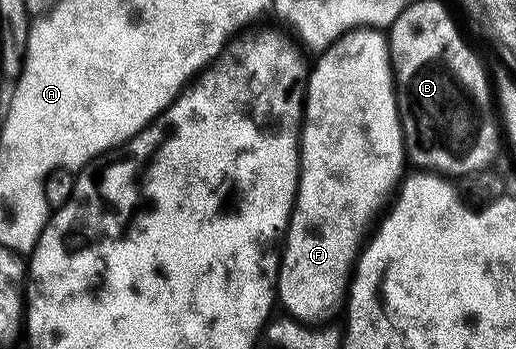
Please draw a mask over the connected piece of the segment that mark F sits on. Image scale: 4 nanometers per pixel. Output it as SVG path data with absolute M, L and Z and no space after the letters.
M359 27L345 32L319 56L322 57L315 64L313 61L306 82L298 196L294 199L294 213L290 216L290 226L280 248L276 289L281 307L283 304L293 319L307 326L329 321L326 319L341 304L343 307L352 283L353 264L359 263L364 241L376 217L395 195L404 176L402 163L405 165L408 160L398 117L398 94L394 90L394 69L390 66L387 37L381 31Z

